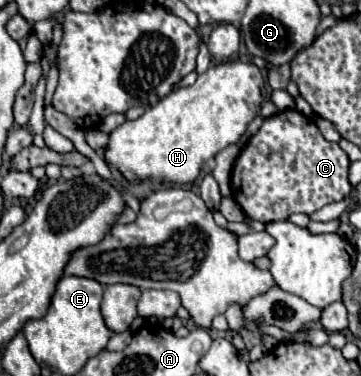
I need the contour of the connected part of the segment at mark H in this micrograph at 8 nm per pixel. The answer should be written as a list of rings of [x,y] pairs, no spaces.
[[[232,61],[212,65],[206,73],[198,75],[192,87],[172,91],[136,121],[126,121],[114,129],[104,149],[104,159],[130,183],[148,179],[178,185],[194,183],[208,159],[240,139],[246,125],[258,115],[262,101],[264,77],[254,63]]]

